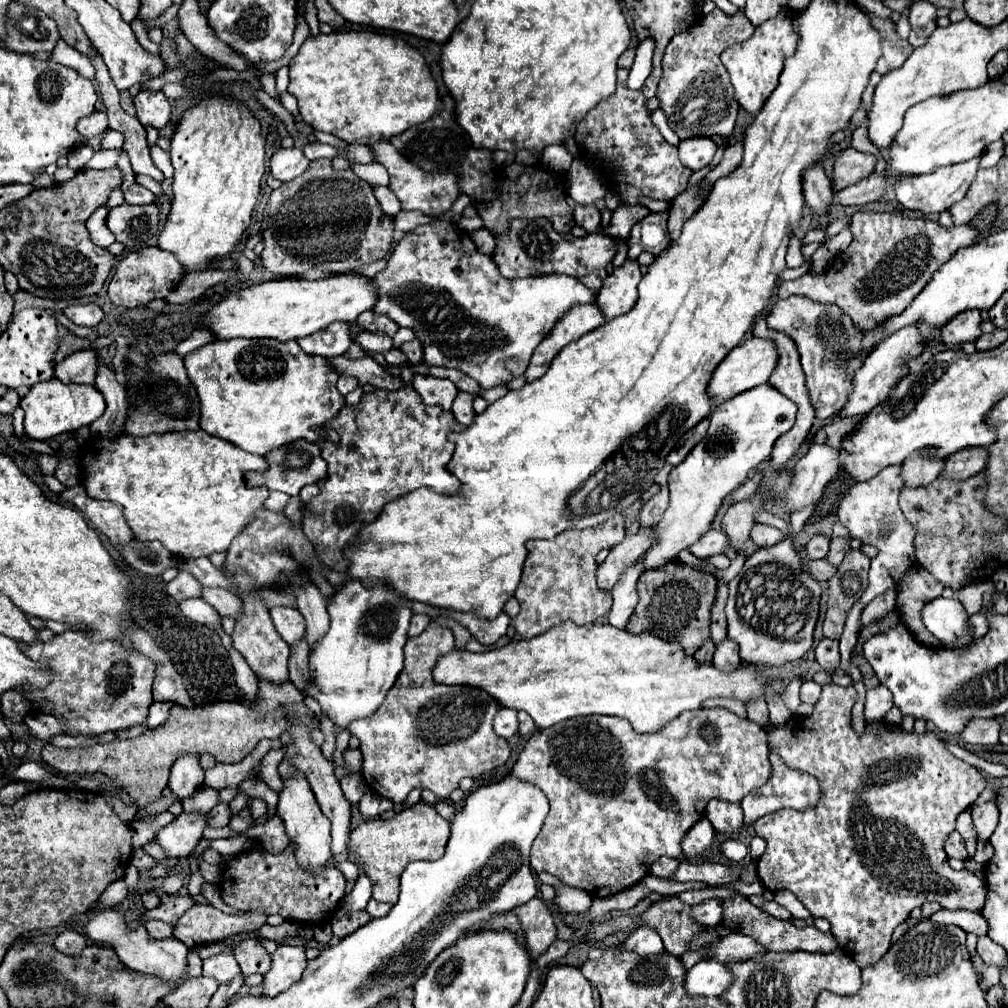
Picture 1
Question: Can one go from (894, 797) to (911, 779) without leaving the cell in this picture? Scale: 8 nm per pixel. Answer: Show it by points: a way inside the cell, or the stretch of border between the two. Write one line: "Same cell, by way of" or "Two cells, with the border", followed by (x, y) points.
Same cell, by way of (909, 791)

